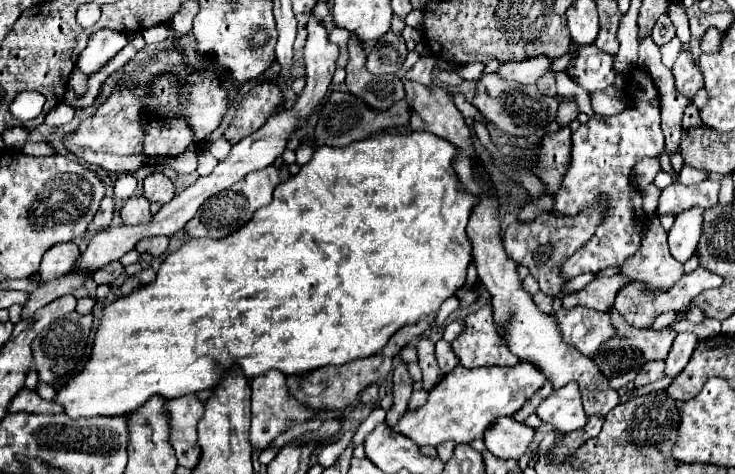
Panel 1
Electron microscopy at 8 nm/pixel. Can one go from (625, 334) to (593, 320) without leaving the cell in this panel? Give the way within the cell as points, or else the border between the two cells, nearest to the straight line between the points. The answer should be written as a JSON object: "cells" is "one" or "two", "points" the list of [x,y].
{"cells":"two","points":[[593,358],[599,352],[600,345],[603,345],[610,337],[616,334],[616,330],[612,327],[610,312]]}

